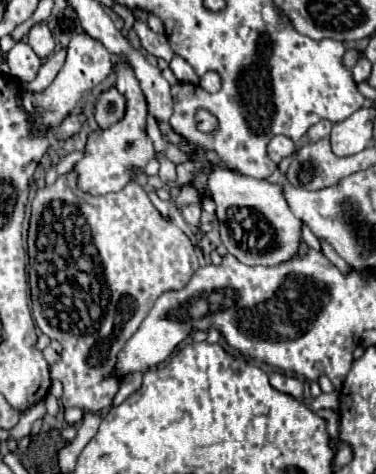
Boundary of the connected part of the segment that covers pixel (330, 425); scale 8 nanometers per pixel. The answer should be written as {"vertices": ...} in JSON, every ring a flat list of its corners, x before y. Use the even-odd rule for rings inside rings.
{"vertices":[[318,410,316,414,318,414,320,418,324,418,324,420,326,420,328,434,330,434,332,438,336,438,336,436,338,436,338,426,340,426,340,418,338,418,338,414,336,414,336,412,332,412,332,410]]}

